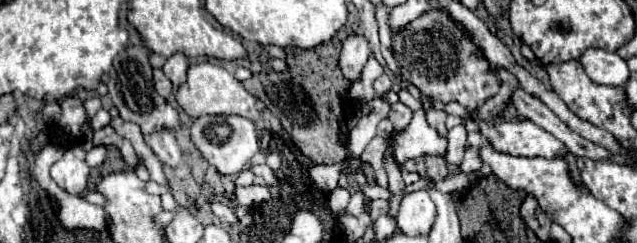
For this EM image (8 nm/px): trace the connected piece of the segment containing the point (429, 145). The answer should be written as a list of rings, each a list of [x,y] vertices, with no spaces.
[[[419,109],[413,113],[413,119],[409,127],[397,137],[397,149],[395,157],[399,165],[403,165],[409,159],[417,159],[421,155],[445,155],[447,151],[447,139],[439,137],[435,129],[429,127],[425,121],[425,111]]]

